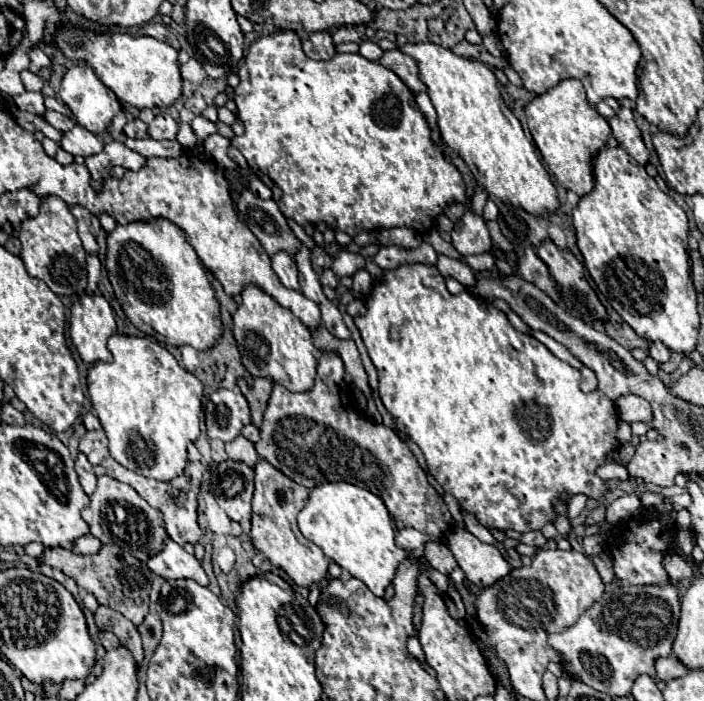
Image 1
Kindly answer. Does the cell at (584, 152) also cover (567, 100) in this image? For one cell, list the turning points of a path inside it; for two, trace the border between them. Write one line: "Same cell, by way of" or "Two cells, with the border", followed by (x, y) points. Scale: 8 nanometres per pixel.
Same cell, by way of (579, 144), (571, 133)

